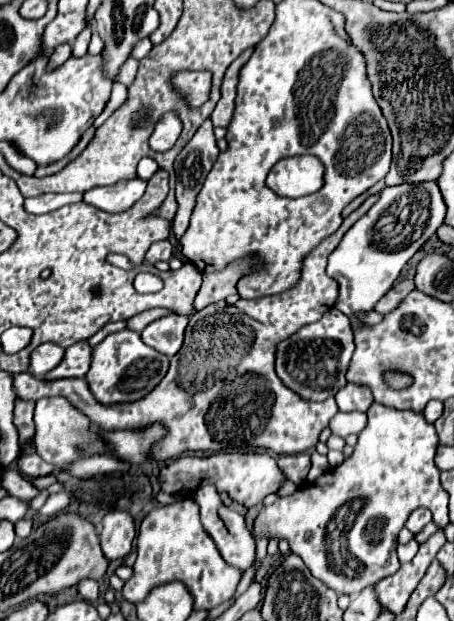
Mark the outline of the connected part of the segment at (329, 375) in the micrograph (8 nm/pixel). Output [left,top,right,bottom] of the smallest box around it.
[275,308,355,400]

